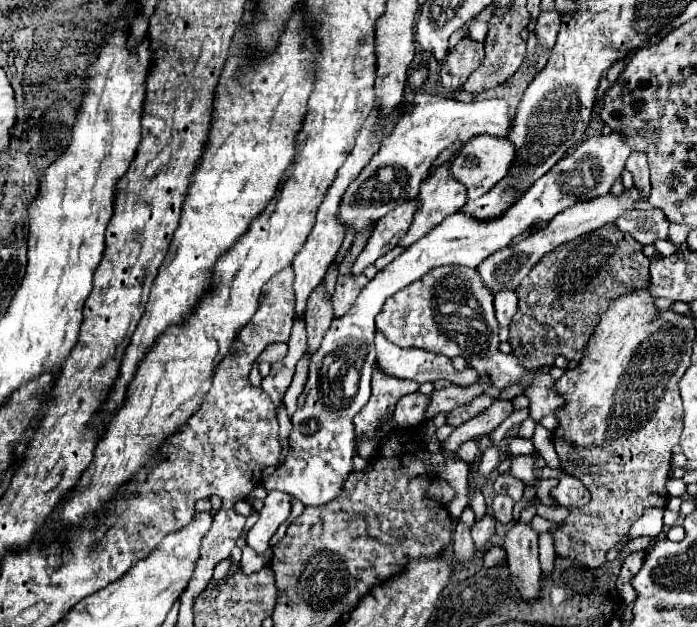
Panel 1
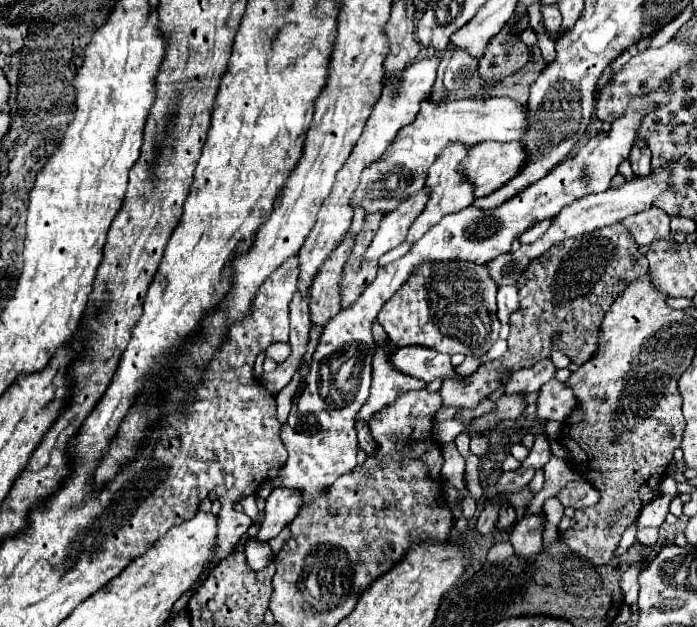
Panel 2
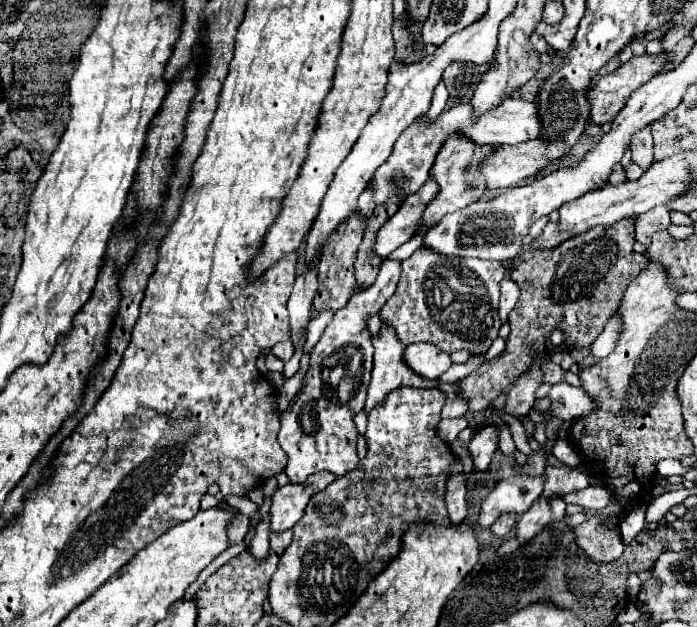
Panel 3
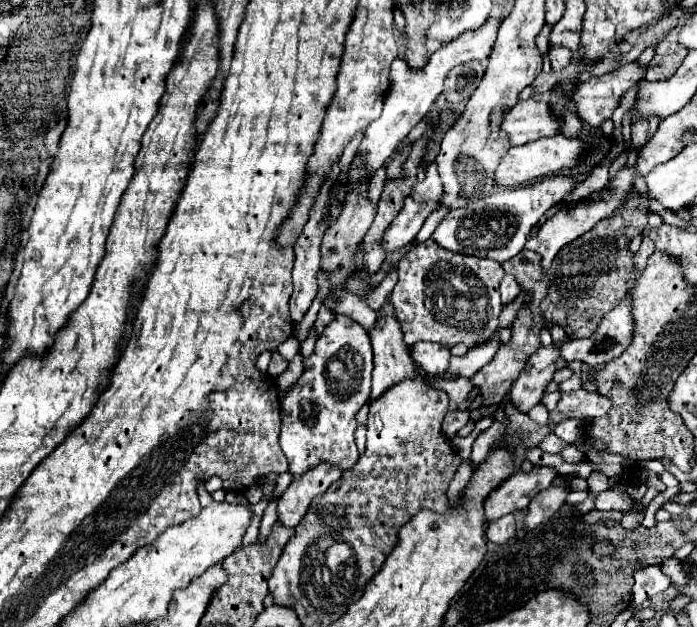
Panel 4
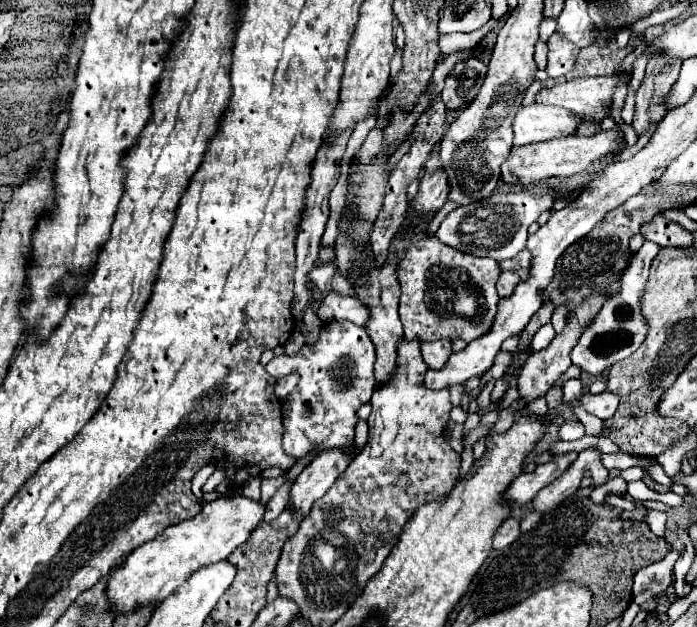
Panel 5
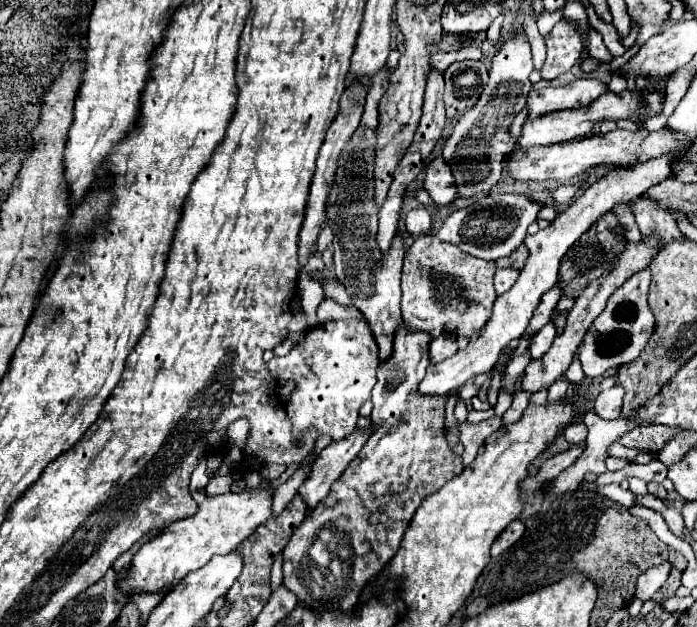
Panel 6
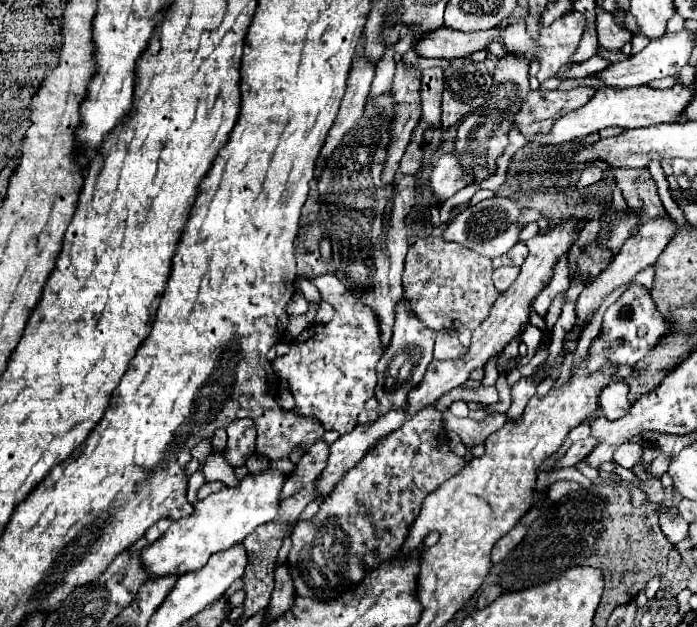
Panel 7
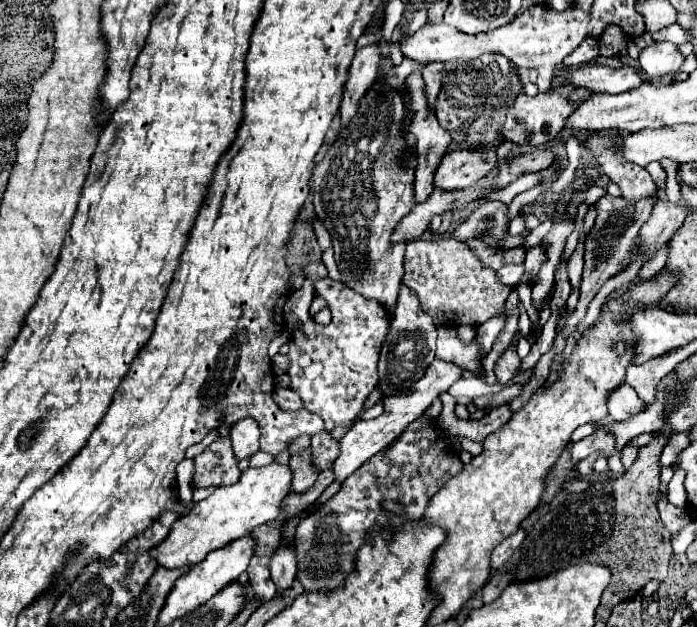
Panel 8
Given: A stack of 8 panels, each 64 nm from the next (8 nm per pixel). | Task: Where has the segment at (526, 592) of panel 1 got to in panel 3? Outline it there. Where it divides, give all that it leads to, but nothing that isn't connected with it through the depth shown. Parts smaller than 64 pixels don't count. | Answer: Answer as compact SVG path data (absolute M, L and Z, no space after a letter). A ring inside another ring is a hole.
M554 494L554 496L540 496L532 506L530 510L520 518L518 522L518 530L516 530L516 536L520 542L528 542L534 534L538 534L552 518L552 510L550 510L550 500L554 498L560 498L560 494Z

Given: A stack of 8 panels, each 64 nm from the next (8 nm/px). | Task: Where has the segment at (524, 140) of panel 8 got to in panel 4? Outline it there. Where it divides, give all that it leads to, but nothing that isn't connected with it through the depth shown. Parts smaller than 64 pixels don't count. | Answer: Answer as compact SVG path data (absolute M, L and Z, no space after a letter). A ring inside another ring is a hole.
M630 62L588 82L576 82L570 100L576 104L580 120L590 126L600 126L606 118L612 118L620 98L632 84L642 80L644 74L646 68L638 66L638 62Z

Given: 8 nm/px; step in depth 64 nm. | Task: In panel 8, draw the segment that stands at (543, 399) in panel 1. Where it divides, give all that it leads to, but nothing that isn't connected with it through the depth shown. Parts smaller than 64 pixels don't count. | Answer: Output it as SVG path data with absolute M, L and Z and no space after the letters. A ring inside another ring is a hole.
M624 384L624 386L620 386L620 390L616 390L616 394L612 394L612 398L608 400L608 408L610 408L610 418L612 420L624 422L624 420L630 420L632 416L644 412L646 402L642 402L638 398L634 388Z

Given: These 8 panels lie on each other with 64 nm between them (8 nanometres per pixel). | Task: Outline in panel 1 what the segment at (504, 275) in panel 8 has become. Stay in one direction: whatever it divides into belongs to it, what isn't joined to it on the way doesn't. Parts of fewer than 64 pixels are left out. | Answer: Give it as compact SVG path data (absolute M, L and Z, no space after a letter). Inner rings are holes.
M502 290L502 292L498 292L496 300L494 300L494 306L496 306L496 318L498 318L500 326L508 326L510 320L512 320L512 316L518 310L516 292L514 290Z

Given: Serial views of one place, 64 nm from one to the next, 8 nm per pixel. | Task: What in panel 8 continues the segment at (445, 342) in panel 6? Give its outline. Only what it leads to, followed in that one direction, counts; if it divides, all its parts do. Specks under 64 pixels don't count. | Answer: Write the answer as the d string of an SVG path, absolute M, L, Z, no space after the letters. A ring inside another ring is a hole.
M442 324L438 326L438 346L436 346L436 358L444 362L452 362L468 372L484 372L482 368L482 350L476 344L476 340L470 340L470 344L462 342L456 334L454 326Z

